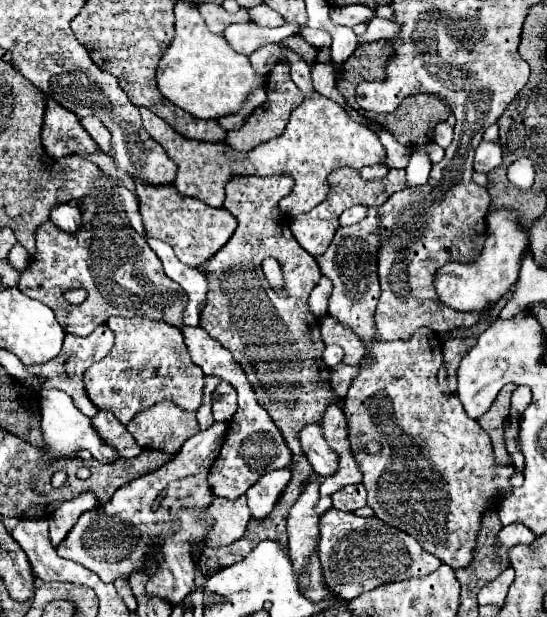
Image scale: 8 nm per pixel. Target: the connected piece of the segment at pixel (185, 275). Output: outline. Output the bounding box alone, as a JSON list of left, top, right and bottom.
[148,238,208,326]

